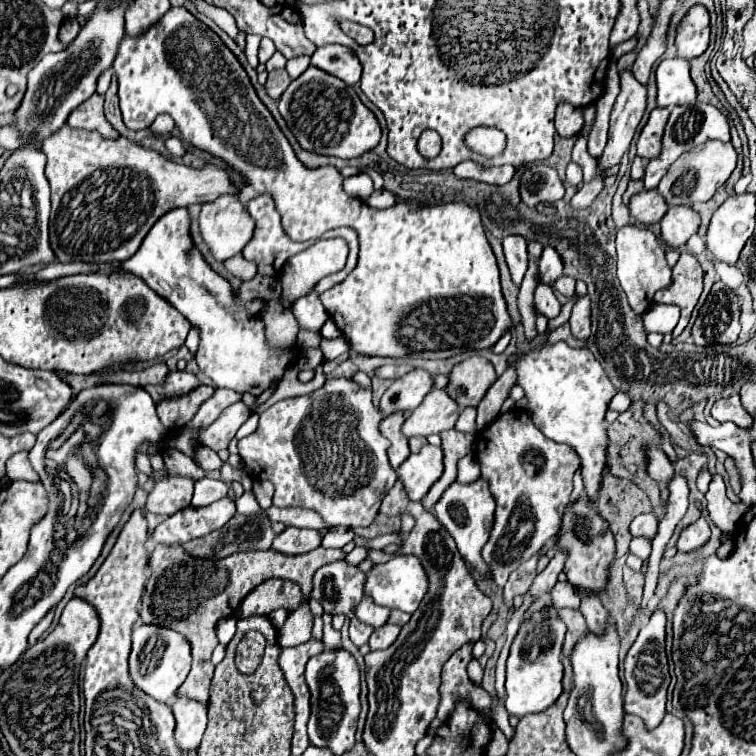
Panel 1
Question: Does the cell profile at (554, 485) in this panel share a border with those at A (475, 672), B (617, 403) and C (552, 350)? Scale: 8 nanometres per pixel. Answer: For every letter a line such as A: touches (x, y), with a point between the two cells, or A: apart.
A: apart
B: apart
C: touches (553, 439)

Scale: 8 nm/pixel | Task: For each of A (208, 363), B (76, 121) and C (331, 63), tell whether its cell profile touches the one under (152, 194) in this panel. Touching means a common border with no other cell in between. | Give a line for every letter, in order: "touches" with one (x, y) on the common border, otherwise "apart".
A: touches (148, 232)
B: touches (92, 130)
C: apart

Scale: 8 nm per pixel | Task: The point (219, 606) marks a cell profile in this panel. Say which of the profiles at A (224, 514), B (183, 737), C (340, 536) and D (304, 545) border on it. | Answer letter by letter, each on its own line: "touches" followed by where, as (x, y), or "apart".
A: touches (169, 545)
B: touches (191, 698)
C: touches (330, 547)
D: touches (292, 554)

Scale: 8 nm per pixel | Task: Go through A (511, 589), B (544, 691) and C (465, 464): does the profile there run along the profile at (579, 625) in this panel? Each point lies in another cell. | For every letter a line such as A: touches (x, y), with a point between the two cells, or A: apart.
A: apart
B: touches (564, 634)
C: apart

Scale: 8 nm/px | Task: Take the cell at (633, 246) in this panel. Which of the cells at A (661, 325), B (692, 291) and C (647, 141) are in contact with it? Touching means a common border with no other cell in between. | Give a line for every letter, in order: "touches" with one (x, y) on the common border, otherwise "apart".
A: touches (647, 308)
B: touches (663, 288)
C: apart

